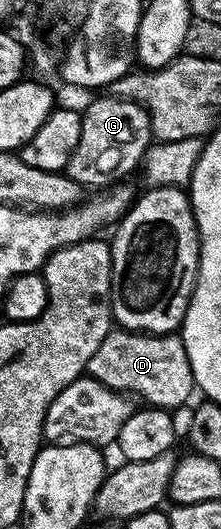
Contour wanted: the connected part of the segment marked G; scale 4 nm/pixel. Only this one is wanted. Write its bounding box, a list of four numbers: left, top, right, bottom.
[64,95,154,191]

